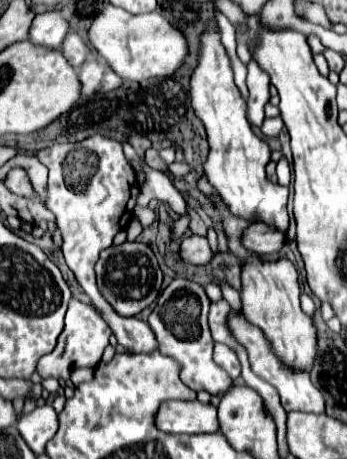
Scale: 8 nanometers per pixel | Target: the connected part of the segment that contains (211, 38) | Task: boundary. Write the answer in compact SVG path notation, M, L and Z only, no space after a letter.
M209 21L203 29L201 49L197 65L189 79L189 95L195 115L203 121L209 141L209 157L203 165L209 185L213 185L215 193L223 201L223 205L231 211L231 215L273 225L281 233L289 227L287 215L287 187L271 183L265 175L265 167L271 161L271 149L263 139L259 139L247 121L247 101L241 97L235 81L229 55L221 43L221 31L215 21Z

